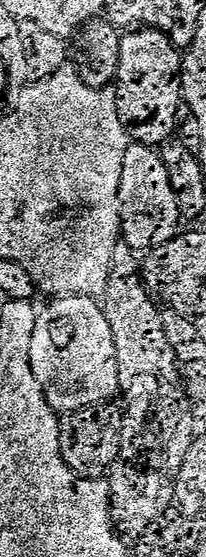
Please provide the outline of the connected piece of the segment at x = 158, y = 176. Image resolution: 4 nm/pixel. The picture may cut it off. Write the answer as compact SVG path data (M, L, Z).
M137 140L127 148L127 156L123 156L123 176L119 180L121 238L124 245L126 242L133 252L148 252L167 244L177 237L183 226L167 164L156 149L153 151L143 143L144 141Z

